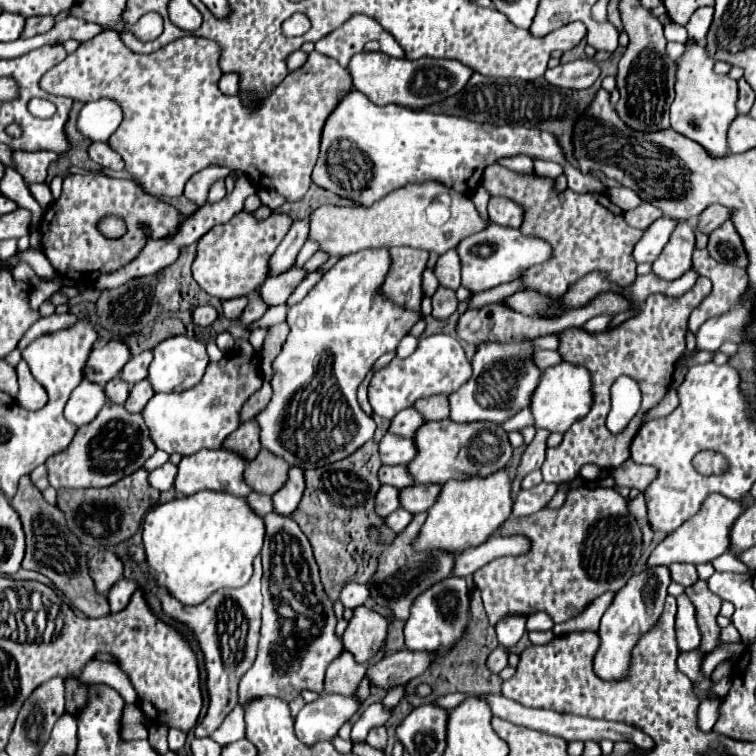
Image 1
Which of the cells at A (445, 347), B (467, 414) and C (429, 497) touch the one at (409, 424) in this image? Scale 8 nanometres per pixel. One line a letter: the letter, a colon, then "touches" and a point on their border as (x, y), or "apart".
A: touches (400, 411)
B: apart
C: apart

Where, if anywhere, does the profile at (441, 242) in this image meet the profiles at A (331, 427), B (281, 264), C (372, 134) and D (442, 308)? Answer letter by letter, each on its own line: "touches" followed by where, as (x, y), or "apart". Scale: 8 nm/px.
A: touches (366, 248)
B: touches (309, 227)
C: touches (415, 182)
D: apart

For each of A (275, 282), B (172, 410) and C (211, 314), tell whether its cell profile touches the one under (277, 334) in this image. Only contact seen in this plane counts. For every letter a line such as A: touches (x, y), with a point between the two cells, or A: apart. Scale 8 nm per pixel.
A: apart
B: touches (260, 367)
C: apart

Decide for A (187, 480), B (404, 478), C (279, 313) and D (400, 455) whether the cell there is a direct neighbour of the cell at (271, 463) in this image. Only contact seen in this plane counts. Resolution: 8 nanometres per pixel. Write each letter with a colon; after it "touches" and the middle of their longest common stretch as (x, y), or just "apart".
A: touches (245, 480)
B: apart
C: apart
D: apart

